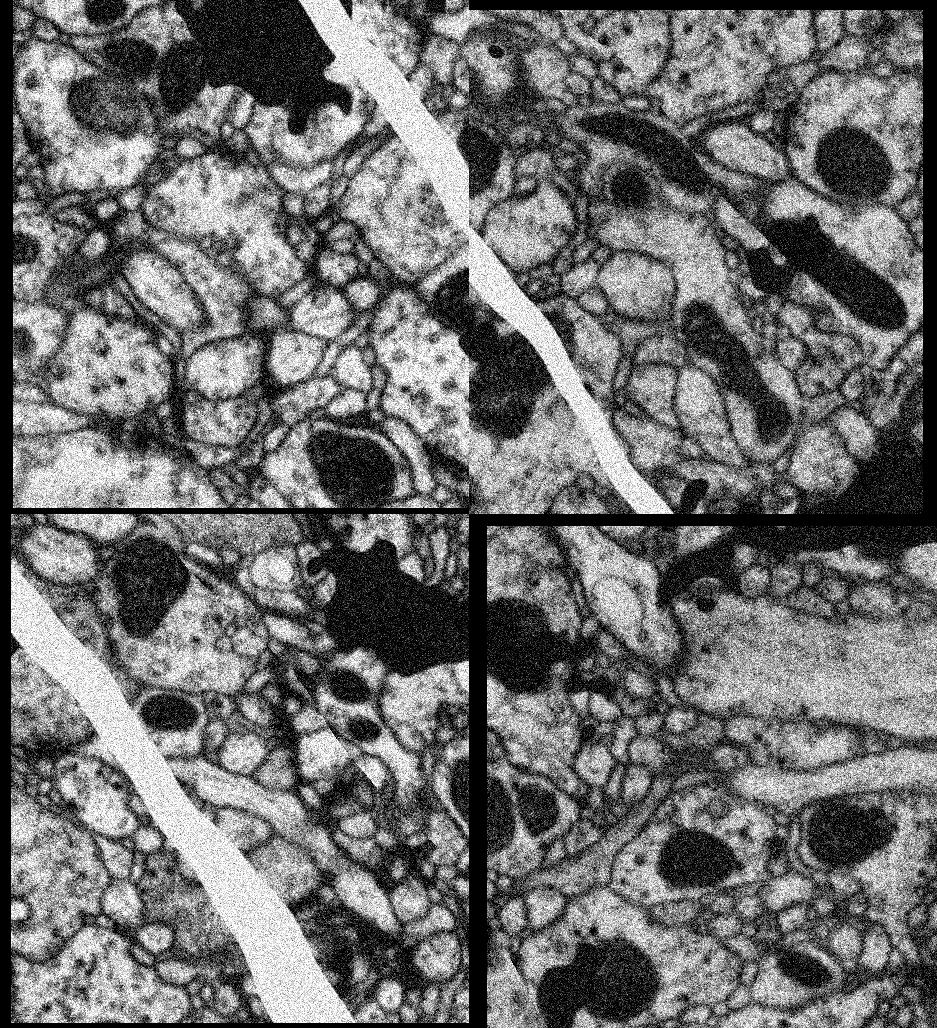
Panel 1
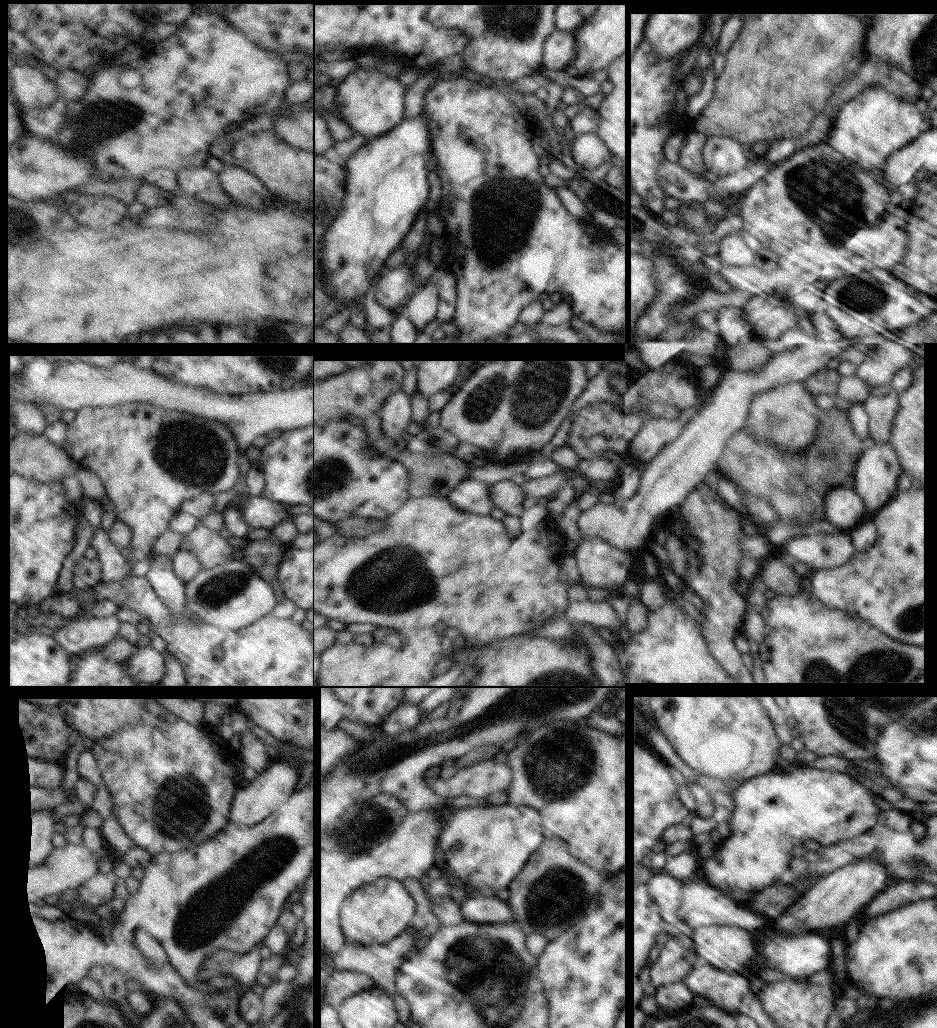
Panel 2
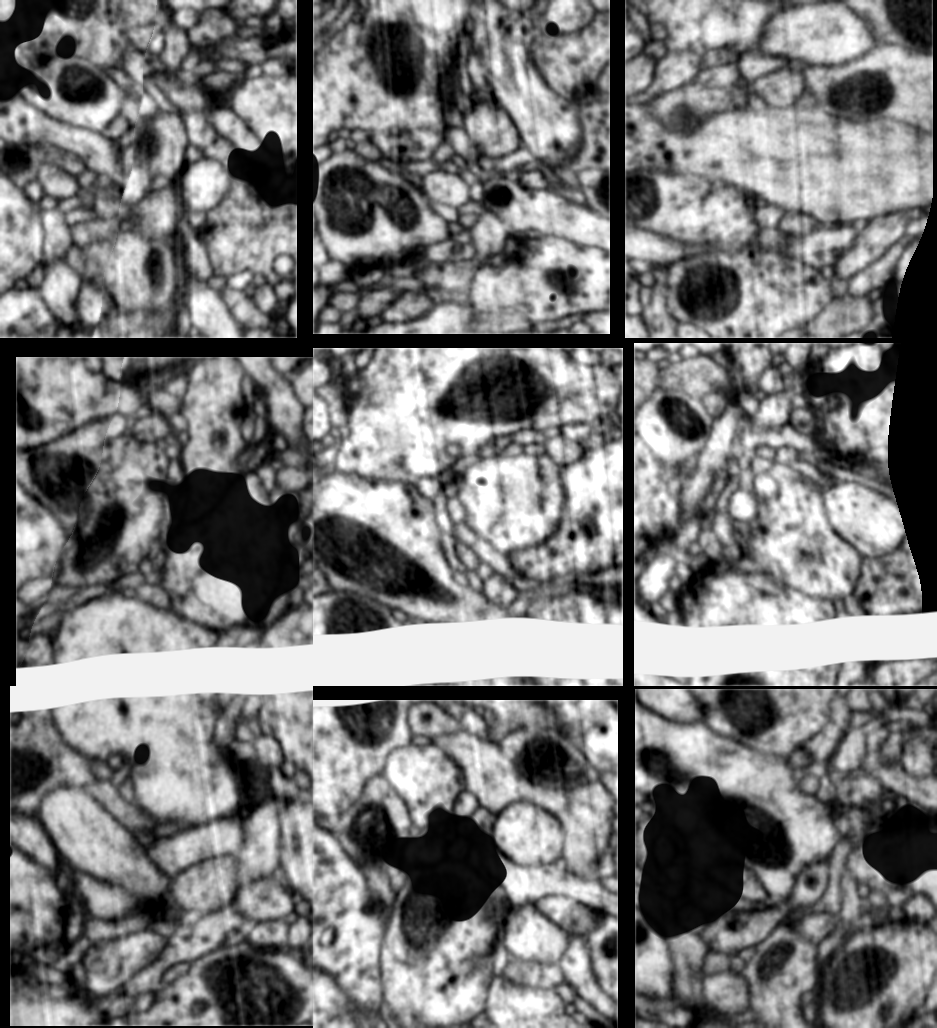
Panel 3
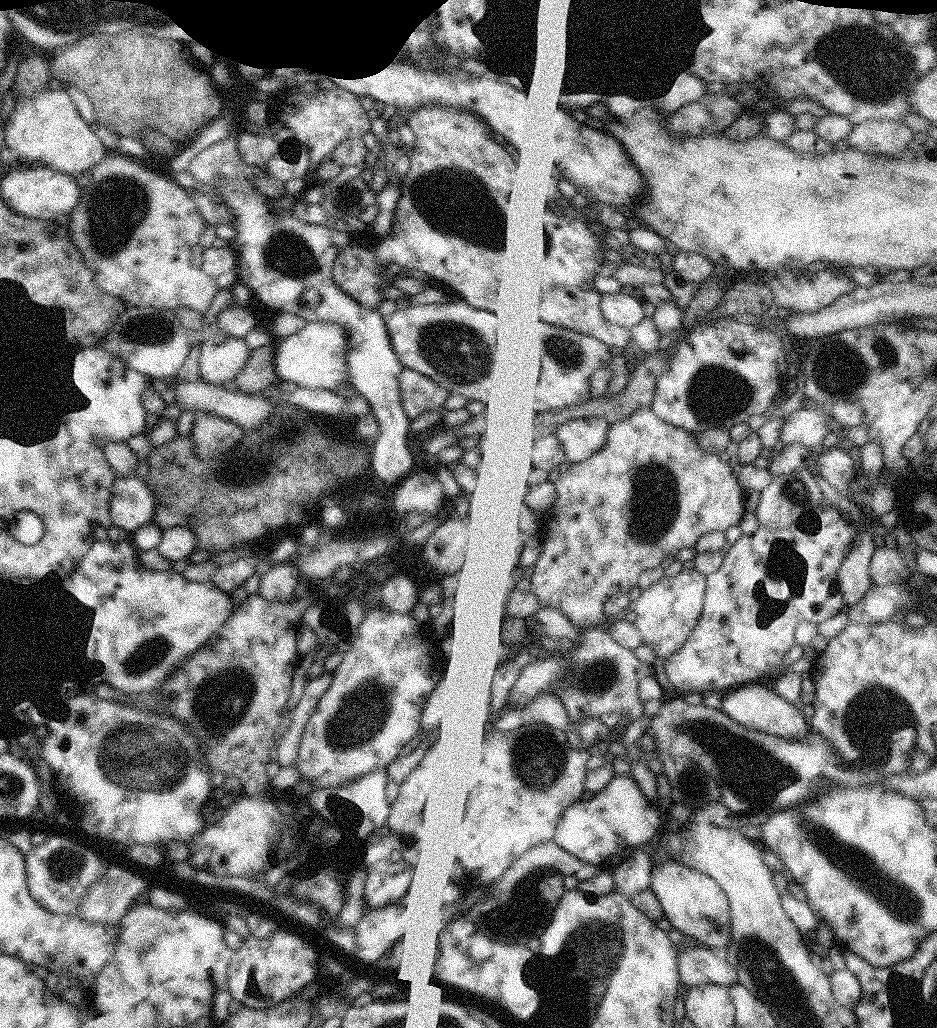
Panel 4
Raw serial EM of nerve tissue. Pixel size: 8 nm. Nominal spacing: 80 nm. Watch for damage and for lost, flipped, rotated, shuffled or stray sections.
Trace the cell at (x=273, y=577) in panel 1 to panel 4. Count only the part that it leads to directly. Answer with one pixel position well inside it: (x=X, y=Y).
(x=221, y=161)

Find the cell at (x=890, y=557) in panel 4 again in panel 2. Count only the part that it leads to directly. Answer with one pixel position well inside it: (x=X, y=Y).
(x=148, y=667)

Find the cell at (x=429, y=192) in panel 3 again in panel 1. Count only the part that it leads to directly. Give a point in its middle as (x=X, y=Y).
(x=592, y=763)

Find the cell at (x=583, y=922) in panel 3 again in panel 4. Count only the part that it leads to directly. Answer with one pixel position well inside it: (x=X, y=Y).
(x=700, y=965)

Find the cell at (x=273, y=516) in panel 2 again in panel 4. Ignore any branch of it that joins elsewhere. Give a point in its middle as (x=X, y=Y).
(x=804, y=426)

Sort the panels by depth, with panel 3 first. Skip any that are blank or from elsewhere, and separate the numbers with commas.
3, 2, 1, 4

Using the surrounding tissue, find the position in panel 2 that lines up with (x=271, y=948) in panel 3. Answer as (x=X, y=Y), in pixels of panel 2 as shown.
(x=672, y=1014)

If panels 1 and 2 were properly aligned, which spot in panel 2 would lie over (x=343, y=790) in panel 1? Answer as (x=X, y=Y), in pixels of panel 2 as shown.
(x=670, y=368)

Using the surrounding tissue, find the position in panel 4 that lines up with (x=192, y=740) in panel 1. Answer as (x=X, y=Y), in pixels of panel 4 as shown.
(x=164, y=354)

